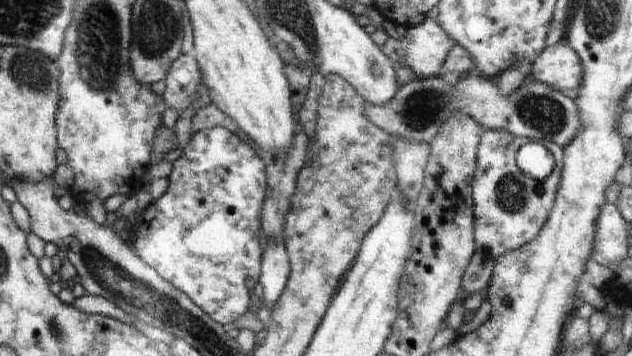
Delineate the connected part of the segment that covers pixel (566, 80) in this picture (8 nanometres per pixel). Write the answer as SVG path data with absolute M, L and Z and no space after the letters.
M564 41L545 47L532 62L531 79L537 79L555 90L580 90L583 82L583 65L573 47Z

